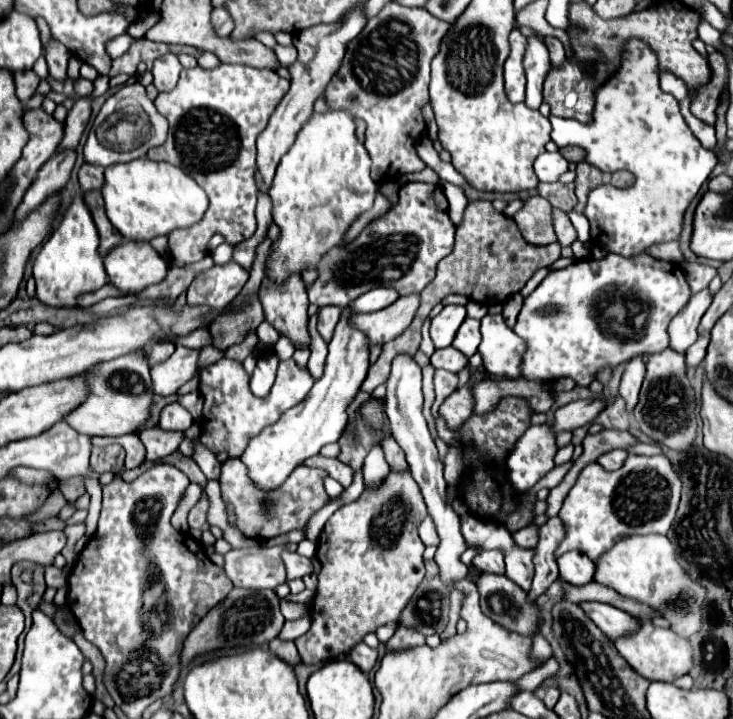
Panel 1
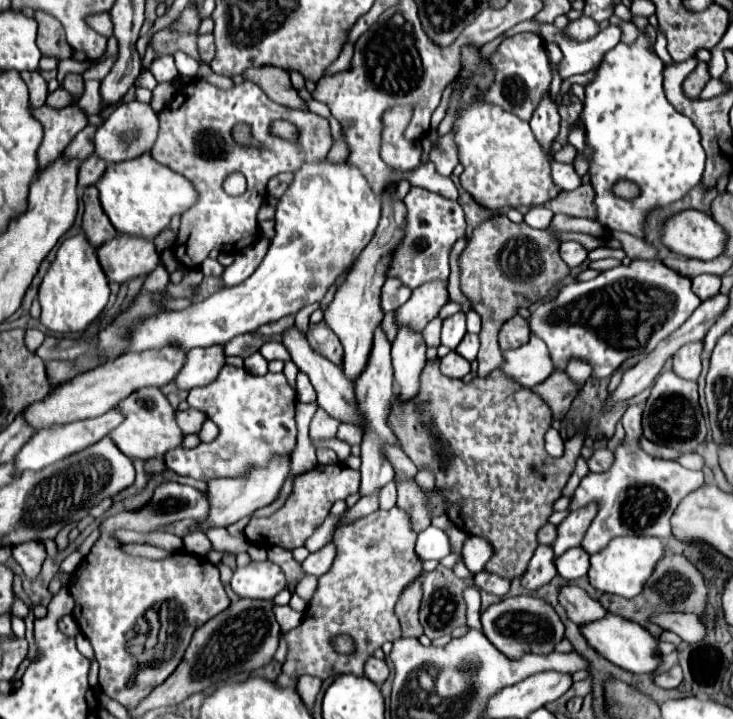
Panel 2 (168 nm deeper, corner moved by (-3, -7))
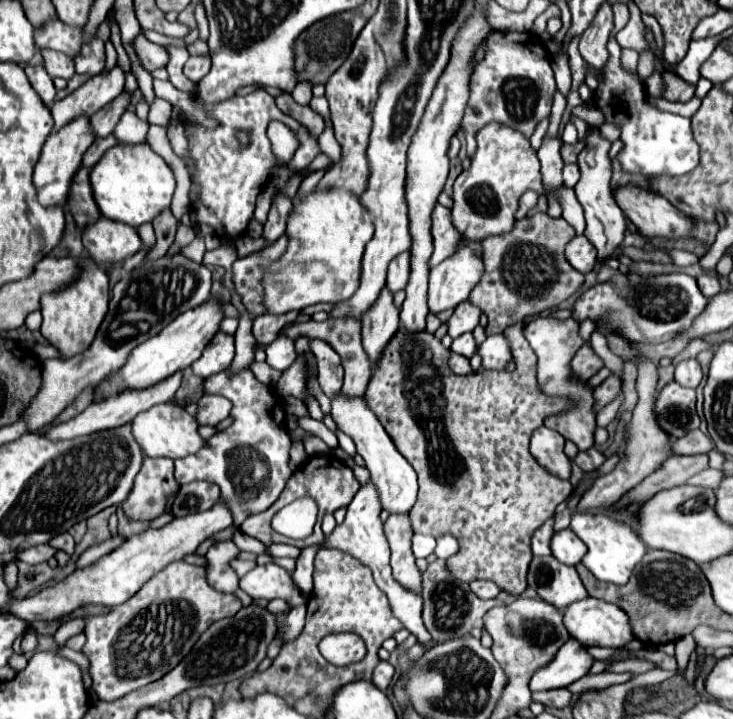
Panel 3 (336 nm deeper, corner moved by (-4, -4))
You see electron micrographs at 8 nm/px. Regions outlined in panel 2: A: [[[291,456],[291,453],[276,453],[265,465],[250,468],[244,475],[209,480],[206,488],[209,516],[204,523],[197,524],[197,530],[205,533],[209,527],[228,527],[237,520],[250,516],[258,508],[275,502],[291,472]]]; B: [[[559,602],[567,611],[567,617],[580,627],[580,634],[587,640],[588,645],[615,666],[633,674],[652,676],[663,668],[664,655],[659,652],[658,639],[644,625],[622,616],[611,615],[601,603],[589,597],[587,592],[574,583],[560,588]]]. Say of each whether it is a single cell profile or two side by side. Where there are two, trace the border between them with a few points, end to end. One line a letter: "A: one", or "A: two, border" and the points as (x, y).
A: one
B: two, border (607, 612), (602, 618), (580, 627)

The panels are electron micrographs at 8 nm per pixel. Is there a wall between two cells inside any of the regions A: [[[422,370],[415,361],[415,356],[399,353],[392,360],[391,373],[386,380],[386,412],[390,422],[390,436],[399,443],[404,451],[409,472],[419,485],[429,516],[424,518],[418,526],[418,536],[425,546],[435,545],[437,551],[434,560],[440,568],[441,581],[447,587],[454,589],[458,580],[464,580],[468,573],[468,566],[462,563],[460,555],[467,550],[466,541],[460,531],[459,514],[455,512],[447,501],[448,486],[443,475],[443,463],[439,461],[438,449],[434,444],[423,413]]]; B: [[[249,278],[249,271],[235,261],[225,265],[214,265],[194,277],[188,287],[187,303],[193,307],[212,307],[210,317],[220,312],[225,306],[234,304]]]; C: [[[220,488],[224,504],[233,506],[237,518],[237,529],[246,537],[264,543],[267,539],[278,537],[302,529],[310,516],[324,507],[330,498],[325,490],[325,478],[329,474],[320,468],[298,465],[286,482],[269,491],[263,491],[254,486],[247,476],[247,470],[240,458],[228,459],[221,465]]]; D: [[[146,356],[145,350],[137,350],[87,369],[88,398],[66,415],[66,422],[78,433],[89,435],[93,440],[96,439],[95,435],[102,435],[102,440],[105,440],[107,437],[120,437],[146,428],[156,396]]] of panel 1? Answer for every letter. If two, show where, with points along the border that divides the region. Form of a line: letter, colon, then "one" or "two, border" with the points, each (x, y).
A: two, border (430, 516), (439, 537), (437, 546)
B: one
C: one
D: one

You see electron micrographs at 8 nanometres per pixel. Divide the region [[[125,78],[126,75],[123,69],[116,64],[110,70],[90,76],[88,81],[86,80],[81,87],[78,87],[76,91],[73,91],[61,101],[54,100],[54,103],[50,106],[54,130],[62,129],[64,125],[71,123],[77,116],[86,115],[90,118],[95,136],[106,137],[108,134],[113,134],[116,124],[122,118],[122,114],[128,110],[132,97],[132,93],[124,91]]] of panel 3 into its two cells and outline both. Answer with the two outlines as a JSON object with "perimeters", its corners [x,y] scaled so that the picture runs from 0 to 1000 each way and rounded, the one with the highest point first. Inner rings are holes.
{"perimeters":[[[[158,89],[150,97],[123,106],[120,113],[83,140],[74,139],[68,147],[74,181],[85,179],[105,161],[124,161],[136,154],[169,127],[171,108],[168,96]]],[[[168,127],[158,138],[142,146],[136,154],[121,161],[130,189],[145,191],[147,186],[154,186],[166,159],[175,153],[179,135],[180,129]]]]}

